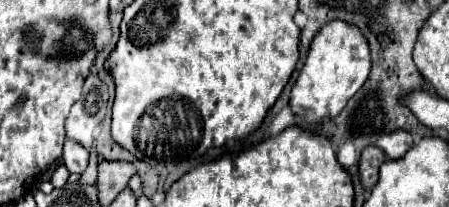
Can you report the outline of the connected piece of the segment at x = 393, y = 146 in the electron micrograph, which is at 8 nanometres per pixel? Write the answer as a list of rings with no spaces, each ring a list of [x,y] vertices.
[[[398,131],[398,133],[390,133],[382,139],[378,139],[378,145],[380,145],[380,149],[384,149],[384,153],[390,159],[400,159],[414,145],[414,139],[406,131]]]

